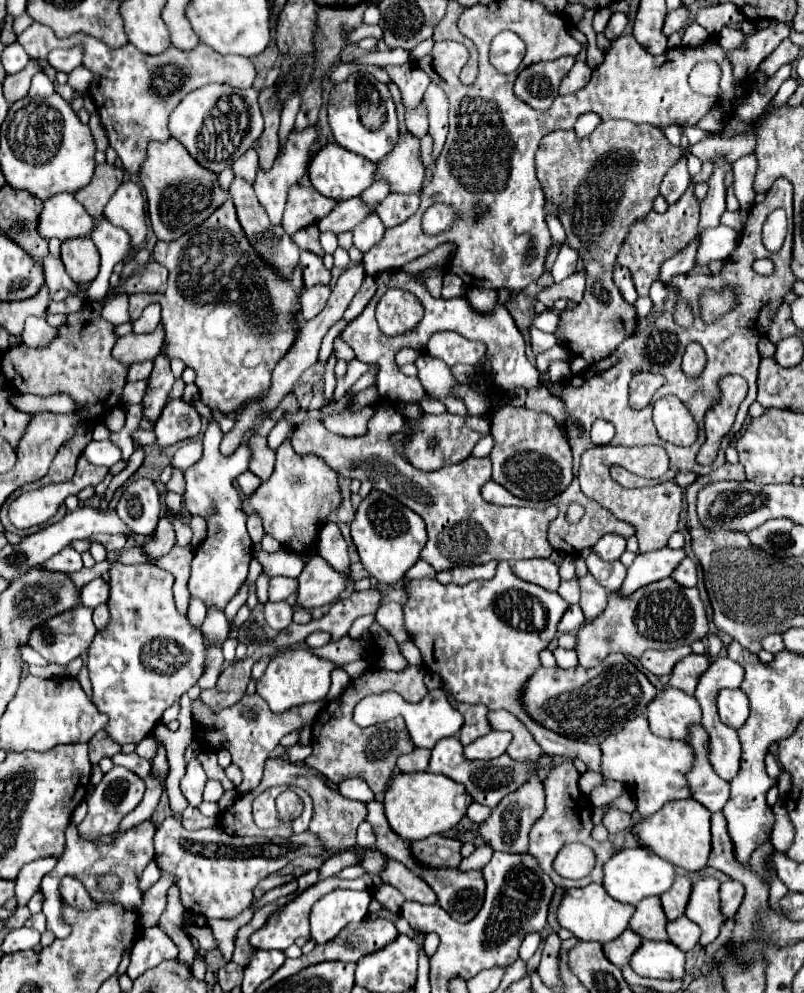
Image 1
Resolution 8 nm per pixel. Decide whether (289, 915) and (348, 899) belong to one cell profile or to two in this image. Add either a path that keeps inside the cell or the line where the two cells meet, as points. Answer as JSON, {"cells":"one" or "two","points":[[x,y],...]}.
{"cells":"two","points":[[310,939],[310,912],[312,906],[324,894],[328,894],[328,892],[332,892],[336,888],[359,890],[360,892],[372,891]]}

